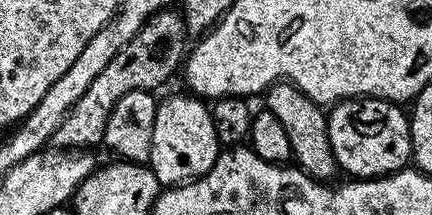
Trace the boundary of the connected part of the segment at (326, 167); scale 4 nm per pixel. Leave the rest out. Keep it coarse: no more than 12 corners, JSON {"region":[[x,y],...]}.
{"region":[[293,84],[264,93],[291,141],[292,163],[329,182],[338,175],[328,115]]}

